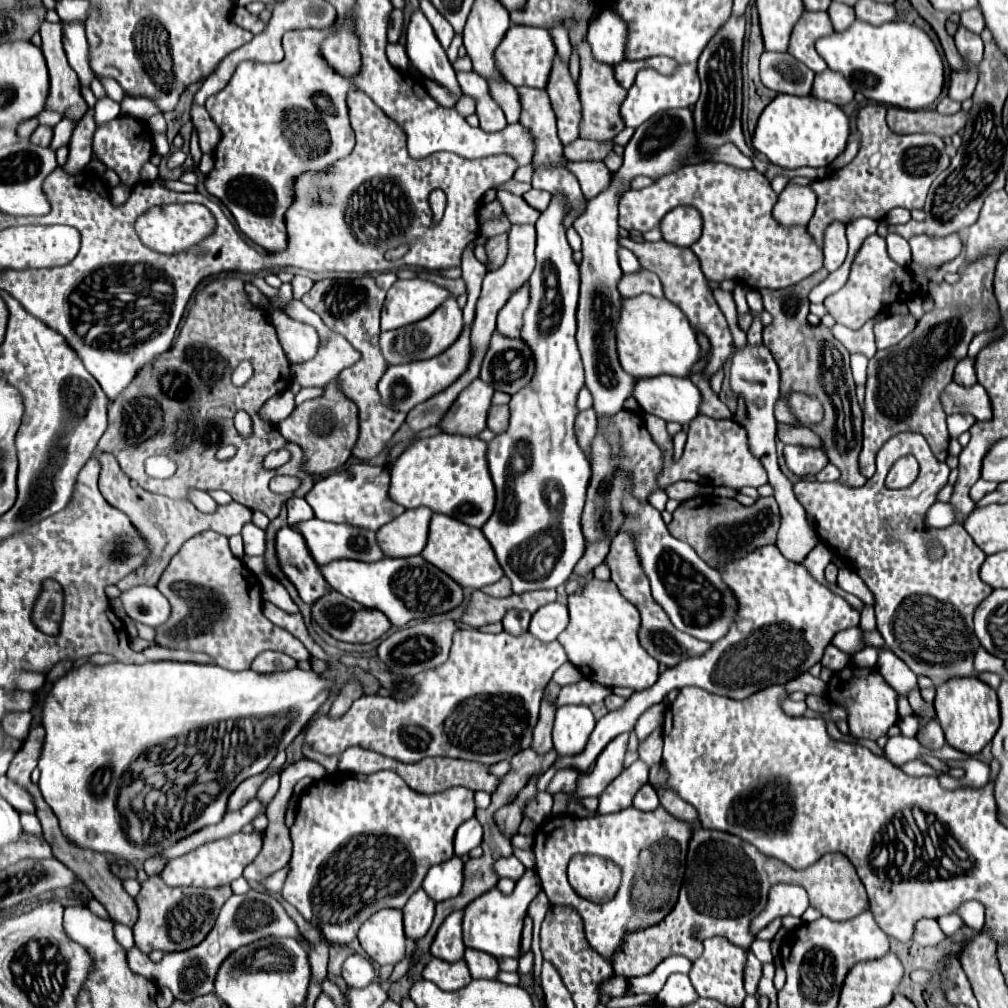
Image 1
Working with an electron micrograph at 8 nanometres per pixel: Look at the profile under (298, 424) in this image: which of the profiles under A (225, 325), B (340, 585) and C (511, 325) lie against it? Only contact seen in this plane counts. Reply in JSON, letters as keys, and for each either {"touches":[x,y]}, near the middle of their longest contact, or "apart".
{"A":{"touches":[296,444]},"B":"apart","C":"apart"}

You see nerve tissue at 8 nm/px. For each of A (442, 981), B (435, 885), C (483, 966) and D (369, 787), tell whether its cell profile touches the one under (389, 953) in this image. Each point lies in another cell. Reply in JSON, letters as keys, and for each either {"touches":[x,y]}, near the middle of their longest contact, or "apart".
{"A":"apart","B":"apart","C":"apart","D":{"touches":[375,912]}}

